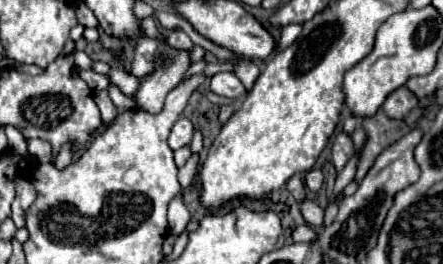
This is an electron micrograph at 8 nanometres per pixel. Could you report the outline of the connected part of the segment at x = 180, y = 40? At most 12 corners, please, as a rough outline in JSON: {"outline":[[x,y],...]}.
{"outline":[[183,30],[171,32],[167,44],[175,50],[191,50],[191,38]]}

